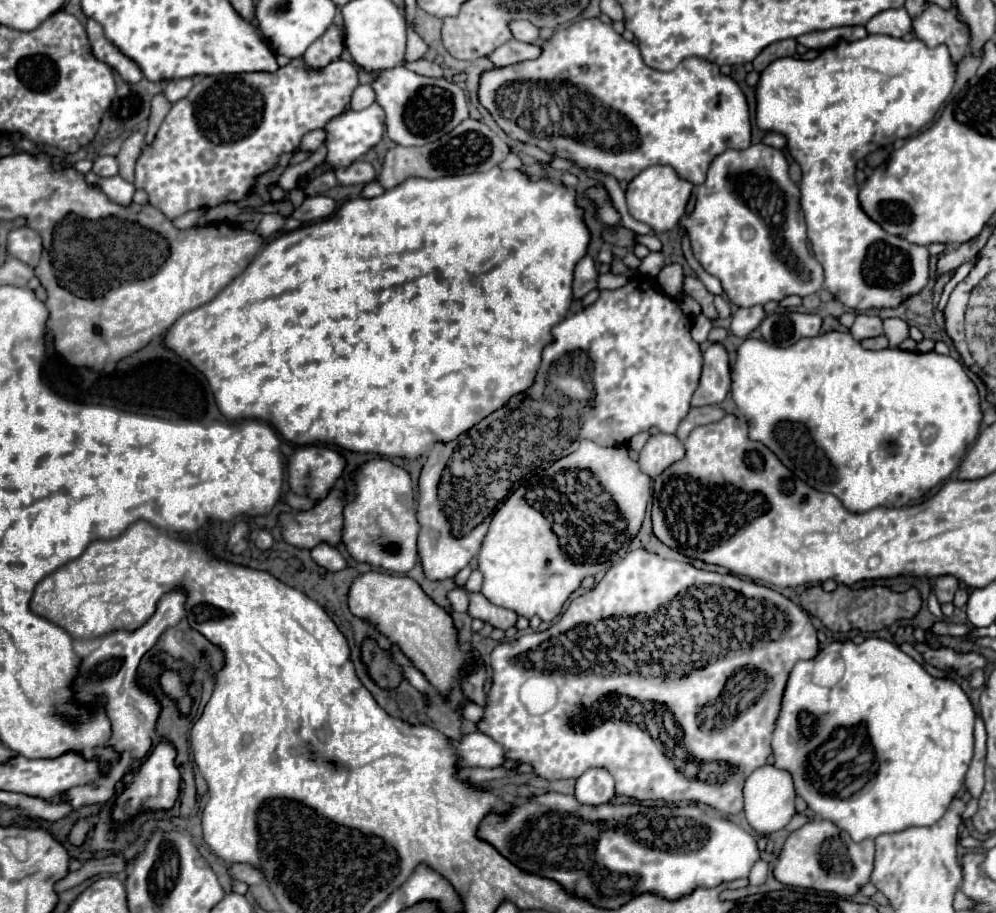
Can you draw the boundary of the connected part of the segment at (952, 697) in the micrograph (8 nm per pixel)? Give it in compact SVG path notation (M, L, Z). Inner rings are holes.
M867 638L861 644L853 642L833 642L819 656L835 656L837 664L843 664L843 676L835 684L817 682L817 662L797 662L793 672L789 674L783 708L777 718L777 728L773 732L773 754L775 766L789 770L795 780L795 792L801 796L807 806L815 812L817 818L833 822L837 828L849 832L853 840L877 838L887 832L901 832L909 826L931 826L935 824L947 810L949 802L955 798L959 788L963 786L965 772L973 758L973 724L975 712L955 680L935 678L927 674L927 670L915 662L909 654L905 654L897 644L891 644L883 638ZM807 712L815 718L813 734L803 736L799 714ZM853 724L861 724L867 730L869 744L873 744L873 752L877 752L877 780L873 780L873 788L869 792L861 792L861 796L849 796L849 800L841 800L839 796L825 796L809 784L807 778L807 760L813 748L821 744L821 740L829 740L829 736L837 728L853 728Z

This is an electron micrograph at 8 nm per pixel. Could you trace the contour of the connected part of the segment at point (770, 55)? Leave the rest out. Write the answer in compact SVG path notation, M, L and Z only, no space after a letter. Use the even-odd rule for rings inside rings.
M793 38L773 42L765 50L761 50L761 54L753 60L753 68L757 72L761 72L767 68L767 64L771 64L773 60L777 60L781 56L795 56L795 48L797 48L797 40L793 40Z

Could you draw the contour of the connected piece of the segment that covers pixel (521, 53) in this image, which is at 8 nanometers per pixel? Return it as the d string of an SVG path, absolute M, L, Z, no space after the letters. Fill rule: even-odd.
M509 40L509 44L503 44L495 52L491 52L491 62L495 68L505 68L511 64L519 64L525 60L535 60L543 52L541 46L519 42L519 40Z

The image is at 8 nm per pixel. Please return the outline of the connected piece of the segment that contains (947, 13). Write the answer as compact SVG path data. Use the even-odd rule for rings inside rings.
M937 4L913 18L913 32L919 40L931 48L937 44L947 44L953 56L953 62L959 62L969 48L969 26L955 18L957 10L943 10Z

